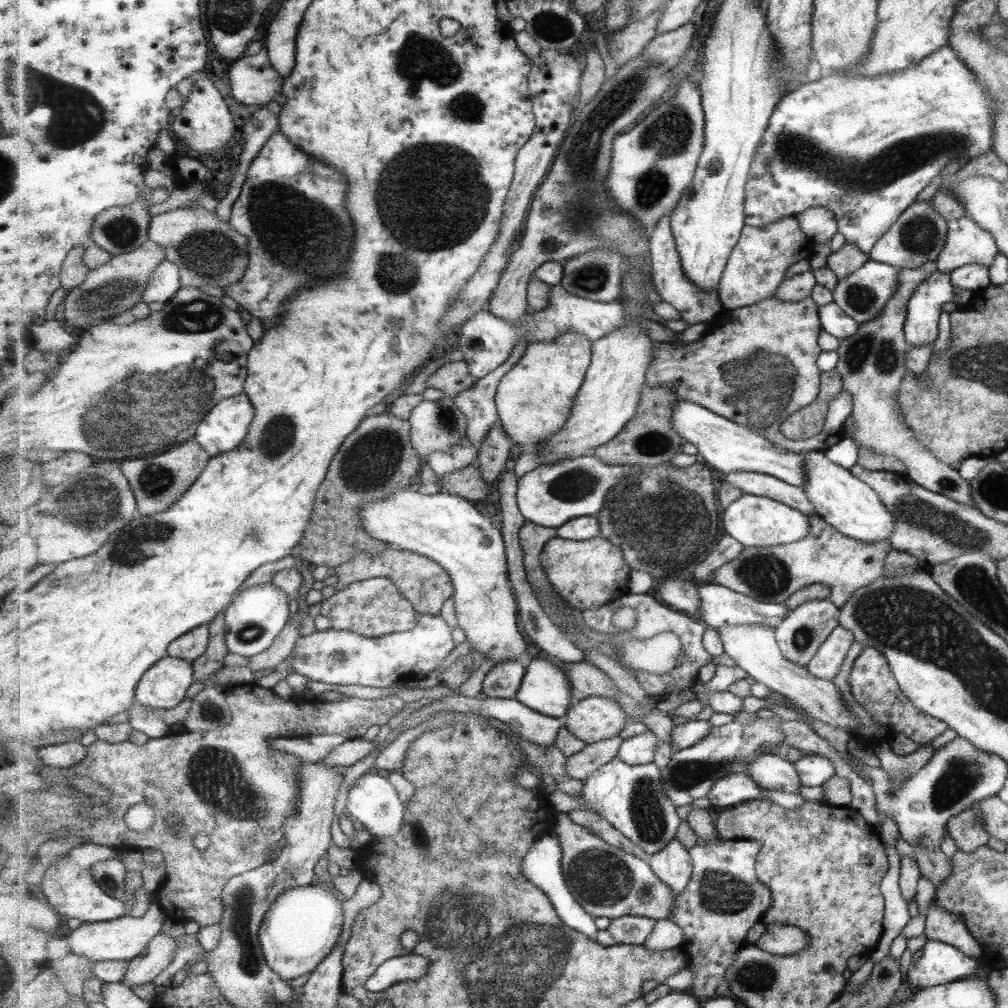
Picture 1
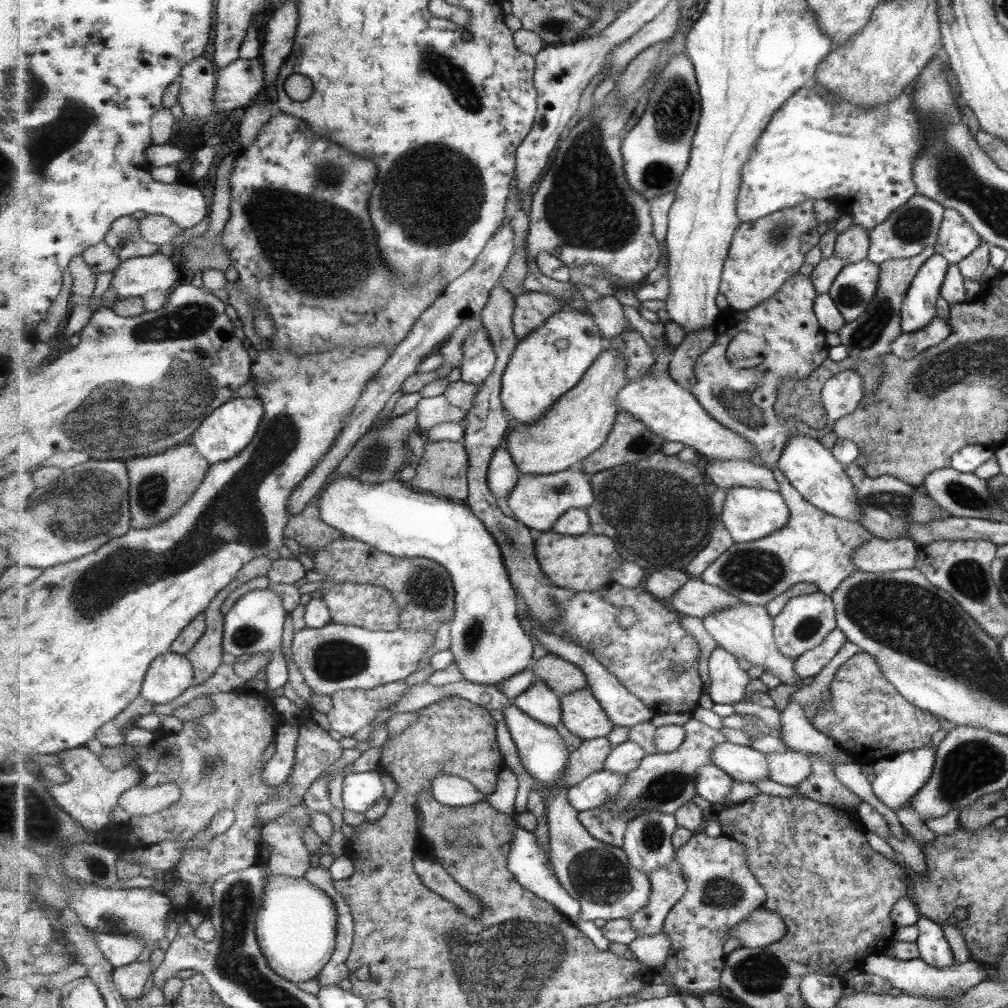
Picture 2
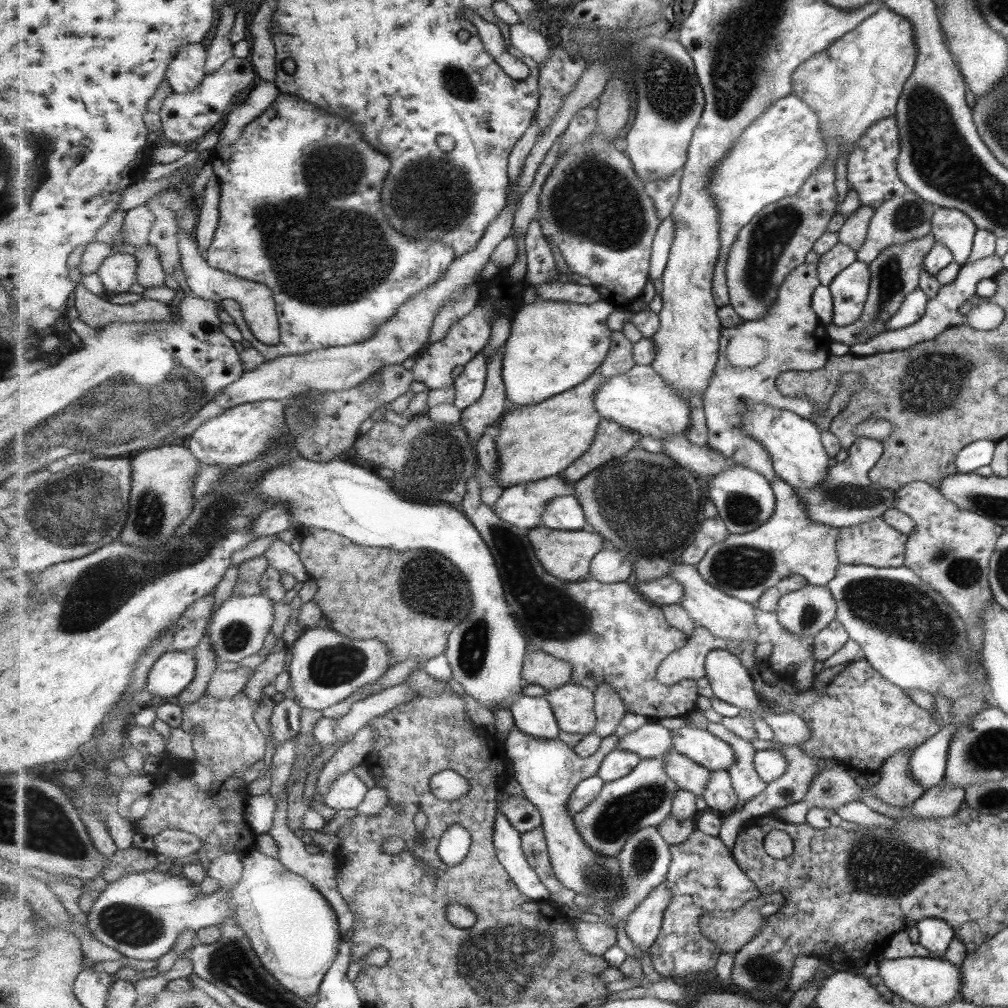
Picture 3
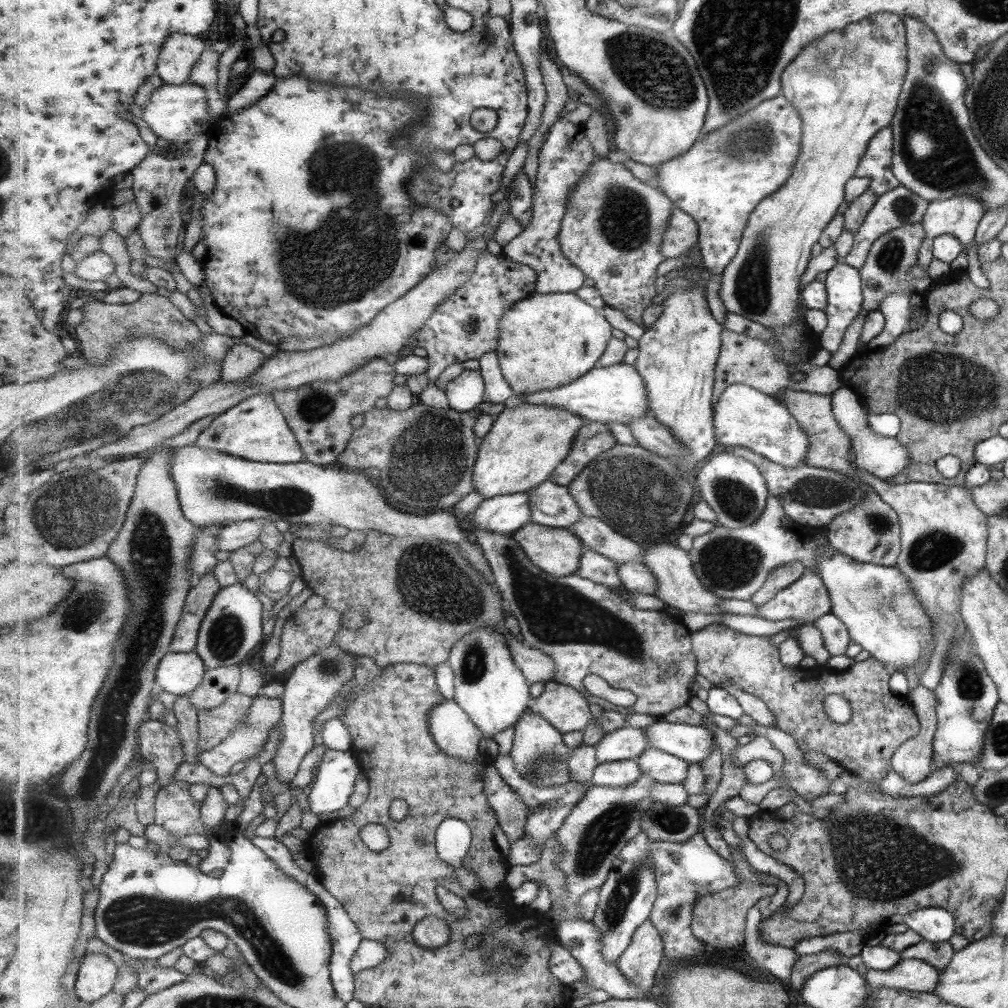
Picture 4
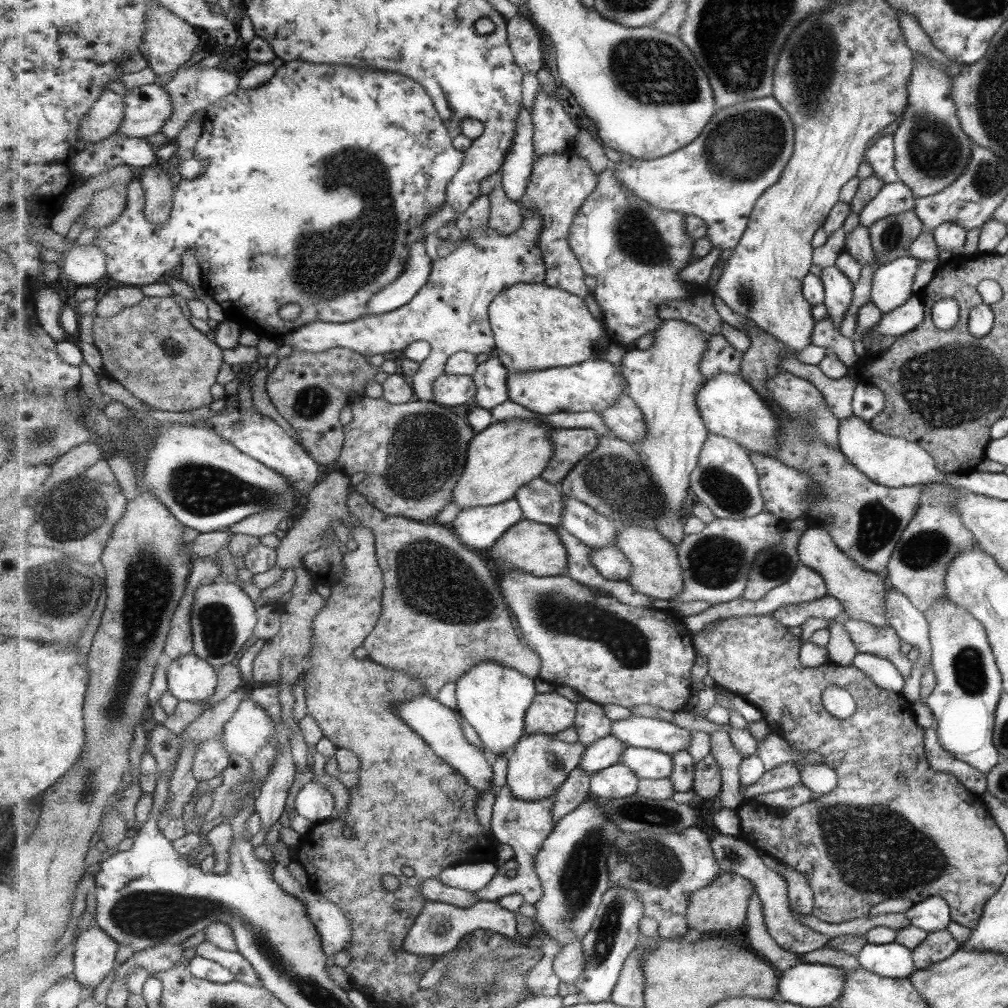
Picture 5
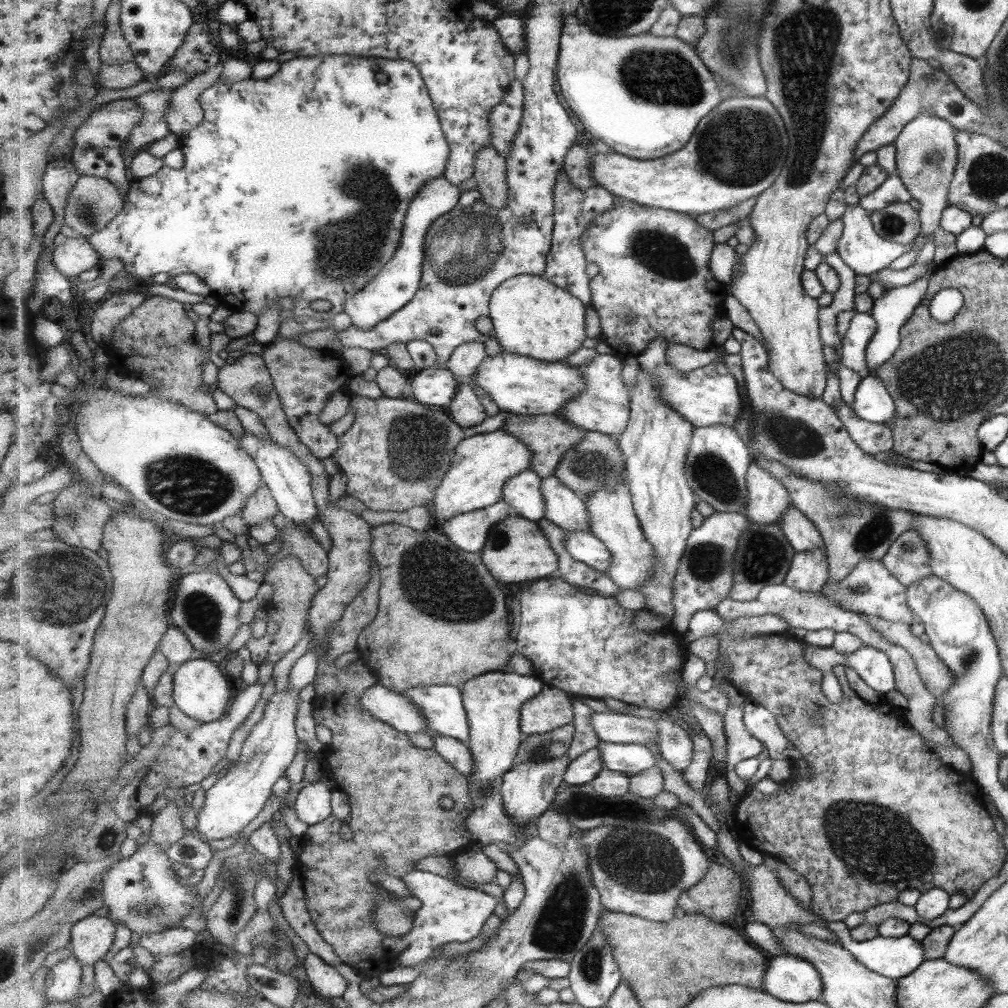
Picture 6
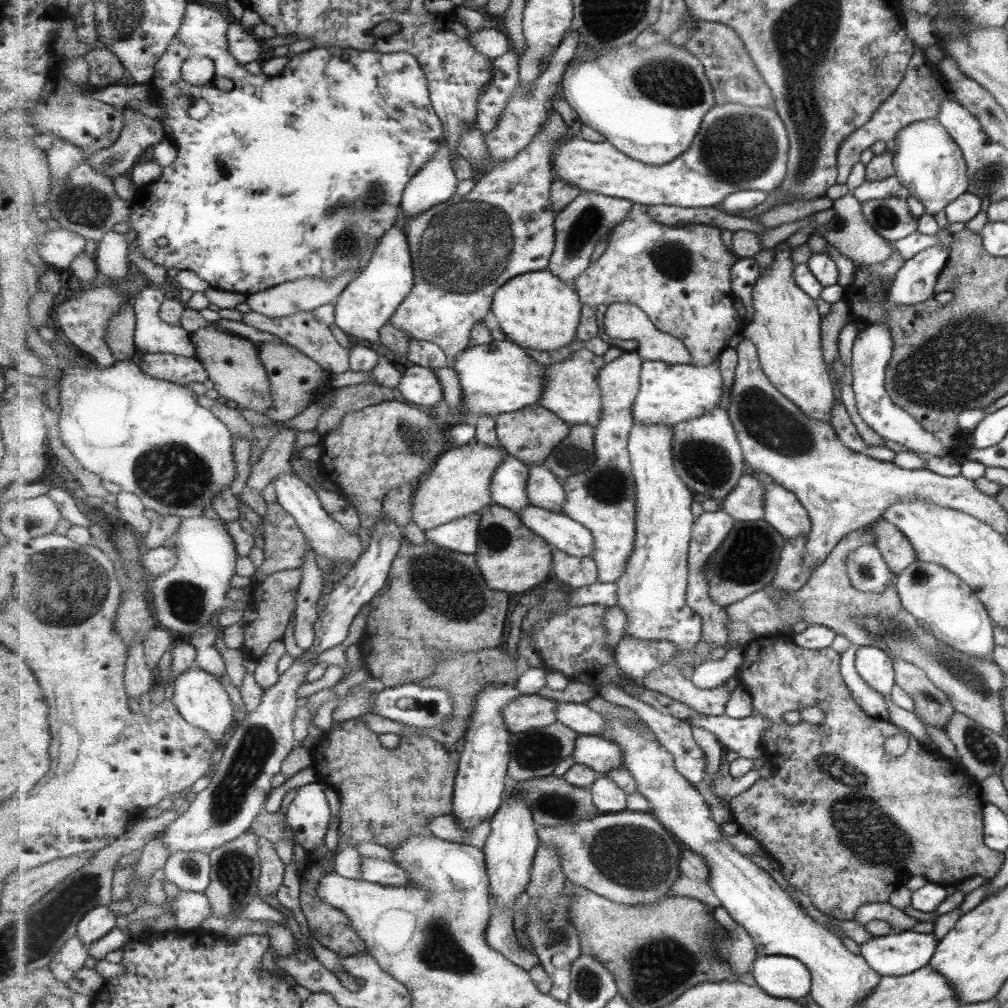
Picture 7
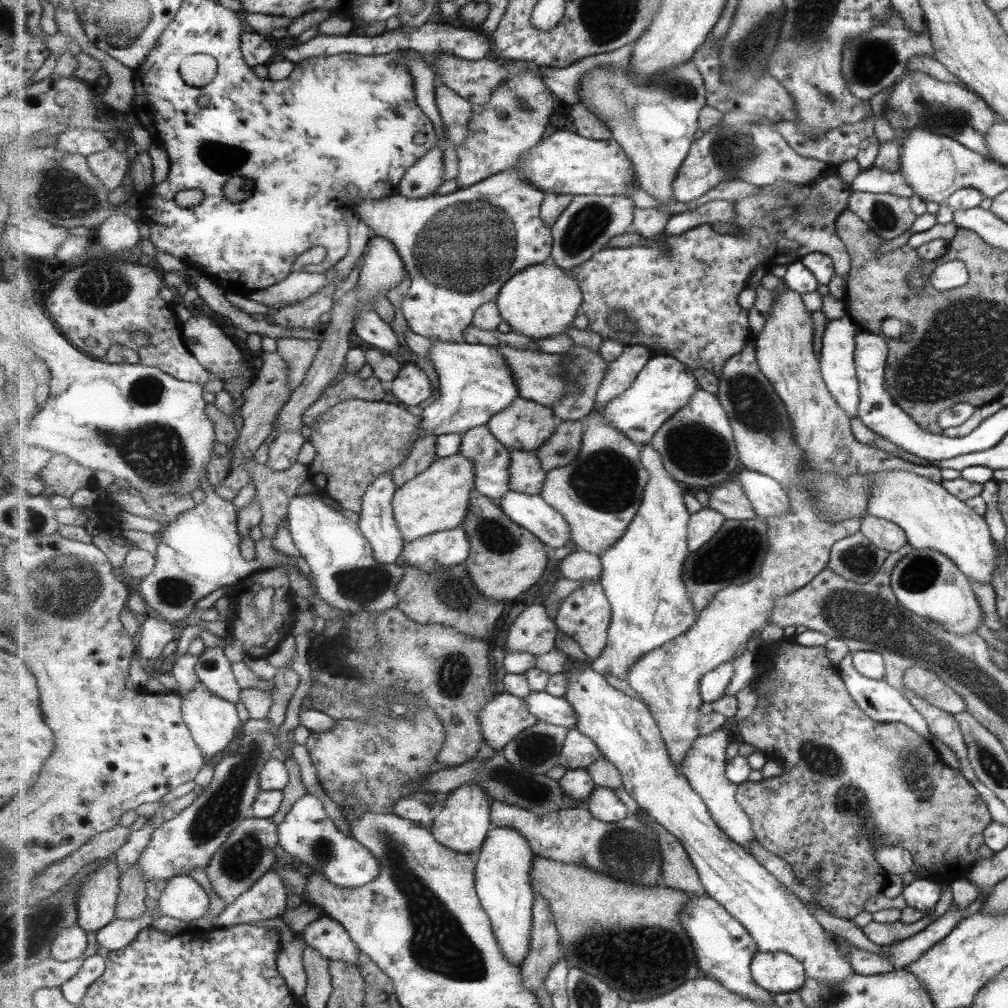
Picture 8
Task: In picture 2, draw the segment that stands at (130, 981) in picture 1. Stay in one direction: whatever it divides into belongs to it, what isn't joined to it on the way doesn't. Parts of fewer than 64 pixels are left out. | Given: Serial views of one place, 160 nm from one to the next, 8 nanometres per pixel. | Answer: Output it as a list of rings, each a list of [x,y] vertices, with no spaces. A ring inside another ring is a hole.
[[[147,959],[142,962],[134,962],[126,967],[116,968],[114,981],[125,1000],[137,999],[143,994],[151,974],[154,974],[153,962]]]

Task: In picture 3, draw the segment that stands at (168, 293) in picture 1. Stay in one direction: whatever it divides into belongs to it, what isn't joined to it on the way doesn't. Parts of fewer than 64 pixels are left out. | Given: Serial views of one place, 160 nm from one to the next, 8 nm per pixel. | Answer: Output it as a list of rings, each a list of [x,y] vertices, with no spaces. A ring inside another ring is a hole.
[[[114,252],[97,271],[107,291],[123,294],[131,292],[131,286],[138,284],[140,262],[135,255]]]

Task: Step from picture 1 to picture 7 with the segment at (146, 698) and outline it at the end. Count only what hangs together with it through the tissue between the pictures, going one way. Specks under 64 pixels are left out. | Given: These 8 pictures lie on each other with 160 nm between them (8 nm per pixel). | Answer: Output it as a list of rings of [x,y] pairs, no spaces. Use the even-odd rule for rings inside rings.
[[[199,667],[187,669],[181,676],[177,676],[172,688],[174,689],[172,700],[185,720],[206,730],[217,742],[228,739],[236,727],[235,716],[233,716],[235,710],[225,686],[214,674]]]

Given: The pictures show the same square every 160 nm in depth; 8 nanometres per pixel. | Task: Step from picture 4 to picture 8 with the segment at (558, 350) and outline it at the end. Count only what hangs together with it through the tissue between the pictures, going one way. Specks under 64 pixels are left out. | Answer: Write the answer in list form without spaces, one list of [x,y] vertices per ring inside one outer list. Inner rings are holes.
[[[556,263],[553,266],[536,264],[513,276],[499,291],[496,302],[503,321],[512,331],[537,341],[567,335],[567,328],[571,328],[577,315],[581,314],[584,295],[579,282]]]

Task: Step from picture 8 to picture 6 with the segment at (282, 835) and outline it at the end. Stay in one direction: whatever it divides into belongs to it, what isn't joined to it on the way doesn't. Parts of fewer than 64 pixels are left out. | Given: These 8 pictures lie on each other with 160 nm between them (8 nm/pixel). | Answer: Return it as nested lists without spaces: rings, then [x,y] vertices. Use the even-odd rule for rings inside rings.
[[[321,786],[308,787],[301,790],[298,800],[295,801],[294,807],[297,810],[297,816],[307,822],[310,827],[320,826],[333,814],[333,806],[331,806],[331,792]],[[415,869],[401,878],[406,882],[411,896],[418,897],[422,905],[415,914],[414,927],[406,935],[384,939],[386,950],[396,959],[396,964],[403,967],[414,967],[426,962],[434,950],[444,944],[473,940],[501,904],[490,892],[485,894],[473,888],[465,888],[439,874]]]

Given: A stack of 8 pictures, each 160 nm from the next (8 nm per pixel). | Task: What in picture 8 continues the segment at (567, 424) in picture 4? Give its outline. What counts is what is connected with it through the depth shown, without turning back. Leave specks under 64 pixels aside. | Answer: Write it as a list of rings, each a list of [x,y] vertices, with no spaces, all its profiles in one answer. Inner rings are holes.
[[[463,453],[438,458],[424,473],[405,482],[394,496],[395,518],[404,539],[421,539],[463,525],[476,486],[476,462]]]

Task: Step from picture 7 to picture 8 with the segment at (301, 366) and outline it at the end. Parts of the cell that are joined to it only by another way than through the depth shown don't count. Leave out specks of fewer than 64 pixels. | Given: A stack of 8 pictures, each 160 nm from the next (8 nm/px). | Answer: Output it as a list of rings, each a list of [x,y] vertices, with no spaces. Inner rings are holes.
[[[267,352],[262,354],[262,367],[258,371],[258,377],[245,391],[243,397],[245,398],[240,415],[244,421],[241,438],[233,448],[234,461],[232,466],[232,473],[229,478],[224,480],[213,492],[225,500],[234,500],[234,498],[242,491],[250,482],[252,478],[249,472],[246,471],[244,464],[265,444],[265,440],[269,438],[269,434],[273,432],[273,424],[280,417],[281,410],[289,402],[293,389],[289,386],[290,368],[289,363],[283,359],[278,352]]]

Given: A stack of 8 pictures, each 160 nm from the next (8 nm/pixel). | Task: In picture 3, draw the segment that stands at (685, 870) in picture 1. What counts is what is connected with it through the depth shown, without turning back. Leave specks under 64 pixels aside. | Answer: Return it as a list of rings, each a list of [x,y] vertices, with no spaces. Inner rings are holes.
[[[659,884],[647,900],[638,904],[625,924],[627,936],[635,947],[650,954],[653,943],[661,934],[665,911],[673,901],[667,884]]]

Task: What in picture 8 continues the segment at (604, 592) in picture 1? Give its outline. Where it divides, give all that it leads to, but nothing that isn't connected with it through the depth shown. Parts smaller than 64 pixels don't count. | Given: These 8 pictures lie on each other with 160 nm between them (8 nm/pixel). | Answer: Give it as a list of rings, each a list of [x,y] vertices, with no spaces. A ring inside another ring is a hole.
[[[475,490],[468,517],[464,520],[470,536],[471,553],[465,566],[475,581],[475,586],[488,599],[513,600],[535,586],[547,570],[547,545],[534,532],[511,520],[495,500]]]

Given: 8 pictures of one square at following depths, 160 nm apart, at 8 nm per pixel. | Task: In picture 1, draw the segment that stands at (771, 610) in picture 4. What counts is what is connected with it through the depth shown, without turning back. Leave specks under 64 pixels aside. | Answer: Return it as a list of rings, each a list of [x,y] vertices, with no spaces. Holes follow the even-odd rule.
[[[828,599],[812,600],[790,611],[790,615],[776,628],[776,636],[783,656],[805,667],[815,658],[819,645],[838,625],[838,607]]]

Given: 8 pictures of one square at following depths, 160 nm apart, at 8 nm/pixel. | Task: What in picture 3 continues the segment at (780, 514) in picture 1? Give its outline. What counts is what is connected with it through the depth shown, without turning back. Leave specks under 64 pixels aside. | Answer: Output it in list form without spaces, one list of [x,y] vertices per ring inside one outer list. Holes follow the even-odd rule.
[[[741,464],[730,466],[725,472],[709,480],[709,498],[717,505],[719,516],[733,534],[747,534],[767,524],[775,514],[777,497],[774,485],[763,473]]]

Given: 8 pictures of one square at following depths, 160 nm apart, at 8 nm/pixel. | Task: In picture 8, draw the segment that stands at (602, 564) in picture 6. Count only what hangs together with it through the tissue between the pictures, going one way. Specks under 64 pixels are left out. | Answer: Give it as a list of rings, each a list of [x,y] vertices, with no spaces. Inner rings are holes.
[[[512,490],[498,504],[512,521],[534,532],[547,547],[563,550],[573,542],[570,522],[541,495]]]

